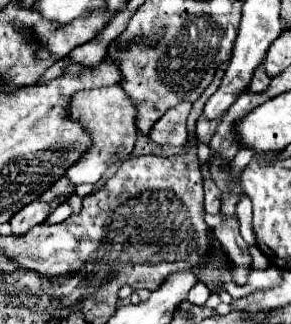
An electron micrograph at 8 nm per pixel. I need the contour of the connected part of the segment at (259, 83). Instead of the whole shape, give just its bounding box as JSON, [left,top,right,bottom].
[250,67,272,91]

